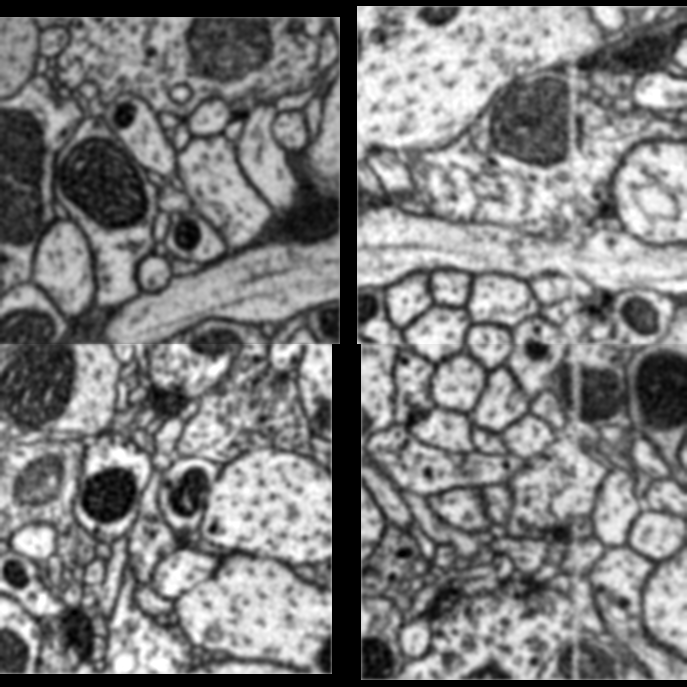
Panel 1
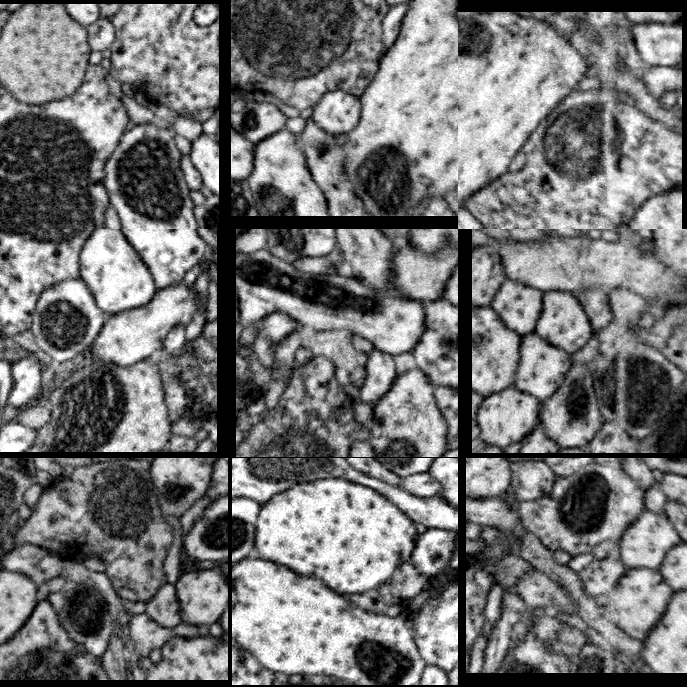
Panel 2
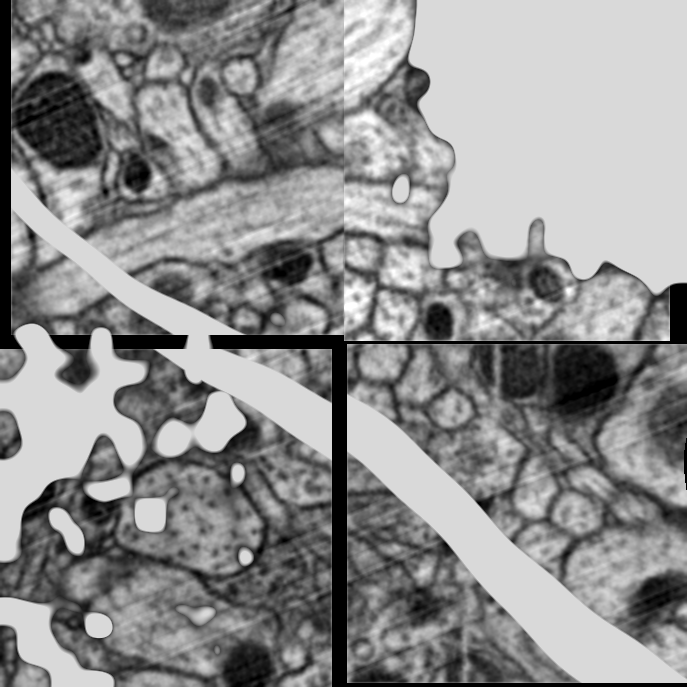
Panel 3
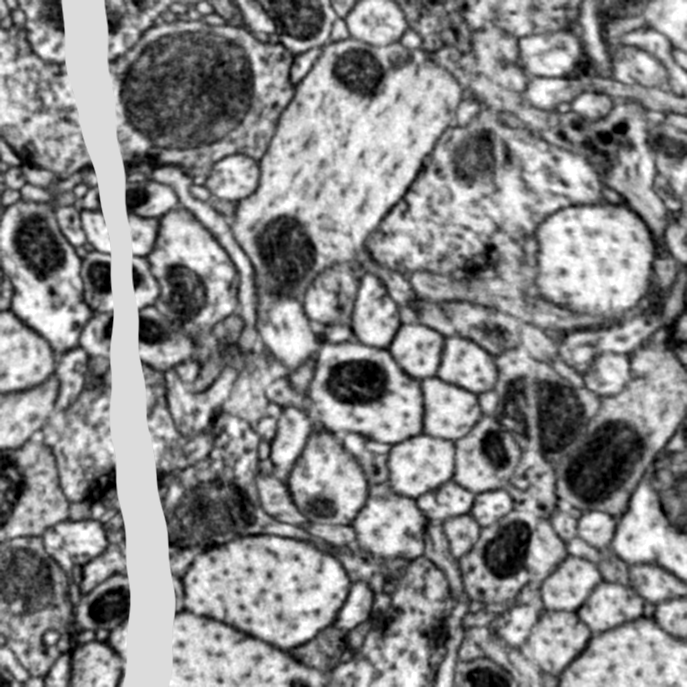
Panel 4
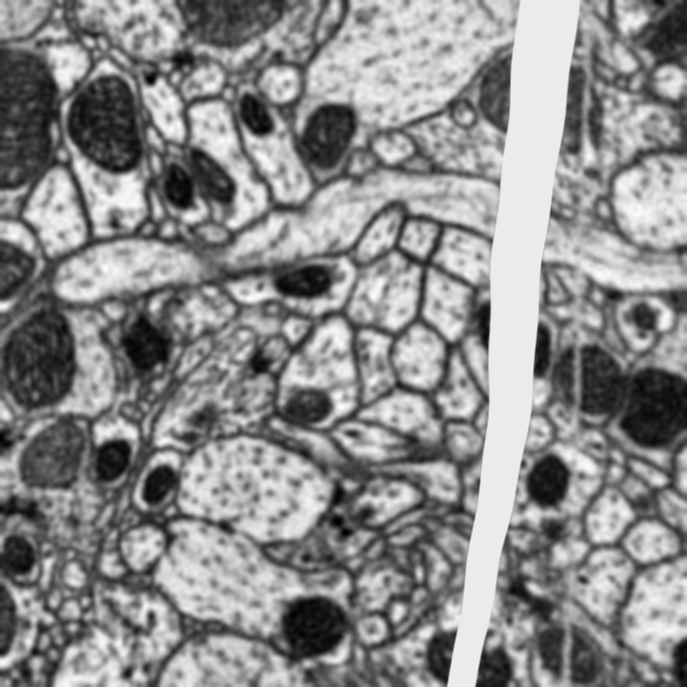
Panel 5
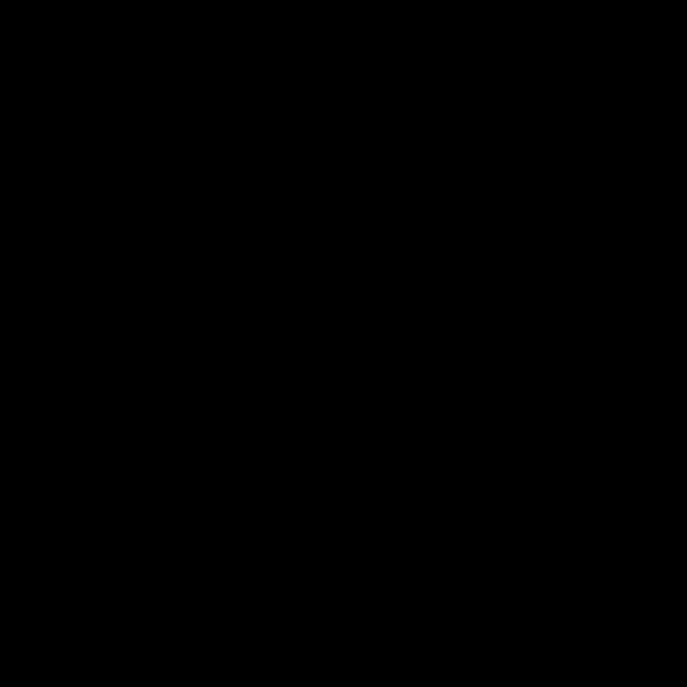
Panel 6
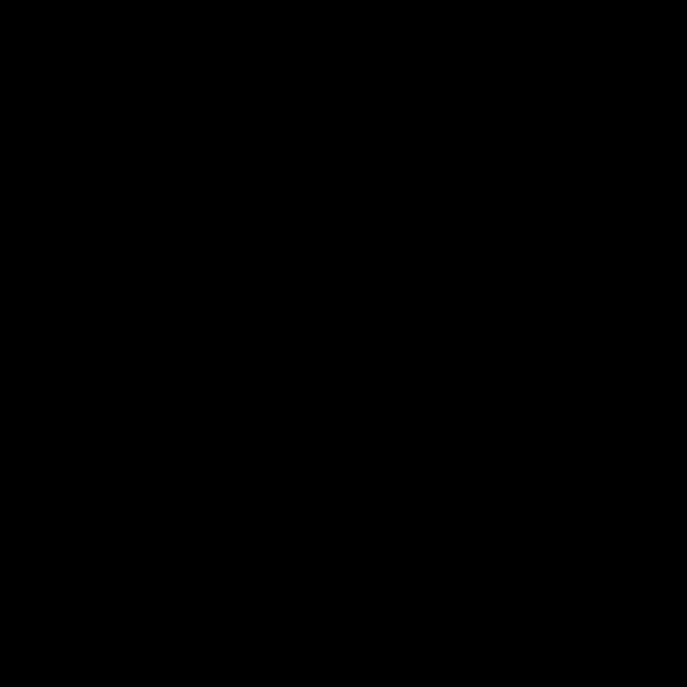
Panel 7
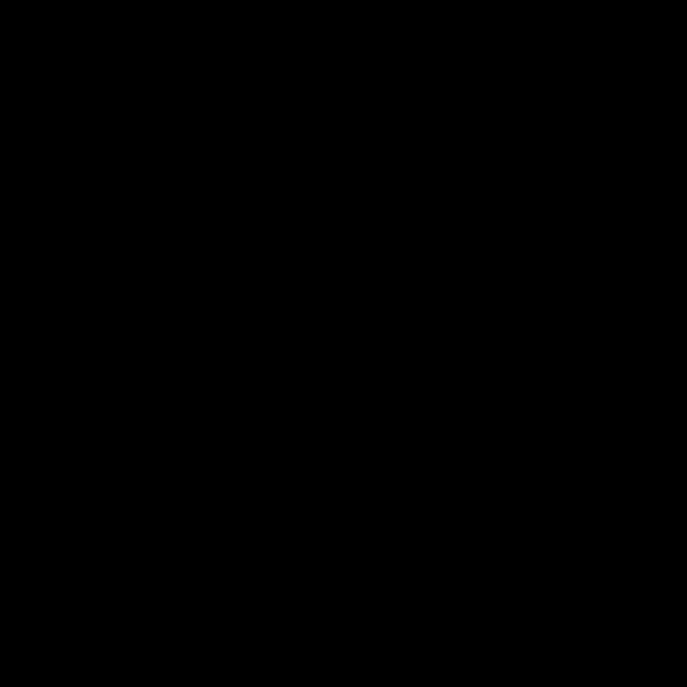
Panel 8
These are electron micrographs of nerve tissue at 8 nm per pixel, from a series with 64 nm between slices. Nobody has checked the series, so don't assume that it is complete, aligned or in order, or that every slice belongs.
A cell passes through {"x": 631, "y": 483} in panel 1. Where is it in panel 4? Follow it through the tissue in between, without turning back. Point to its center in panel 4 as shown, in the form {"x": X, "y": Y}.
{"x": 572, "y": 584}

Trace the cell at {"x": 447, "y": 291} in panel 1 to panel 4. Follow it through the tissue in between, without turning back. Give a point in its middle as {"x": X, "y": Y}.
{"x": 415, "y": 348}

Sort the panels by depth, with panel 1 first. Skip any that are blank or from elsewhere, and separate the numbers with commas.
1, 3, 5, 2, 4

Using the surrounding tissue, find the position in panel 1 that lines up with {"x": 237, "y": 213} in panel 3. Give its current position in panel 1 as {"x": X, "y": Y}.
{"x": 285, "y": 271}

